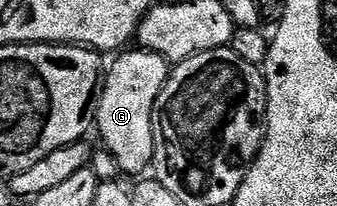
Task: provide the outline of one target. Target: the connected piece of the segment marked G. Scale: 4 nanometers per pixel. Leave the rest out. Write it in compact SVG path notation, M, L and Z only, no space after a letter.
M140 48L114 58L103 79L95 130L101 133L100 145L115 156L122 175L141 174L153 164L153 109L171 66L163 55Z

